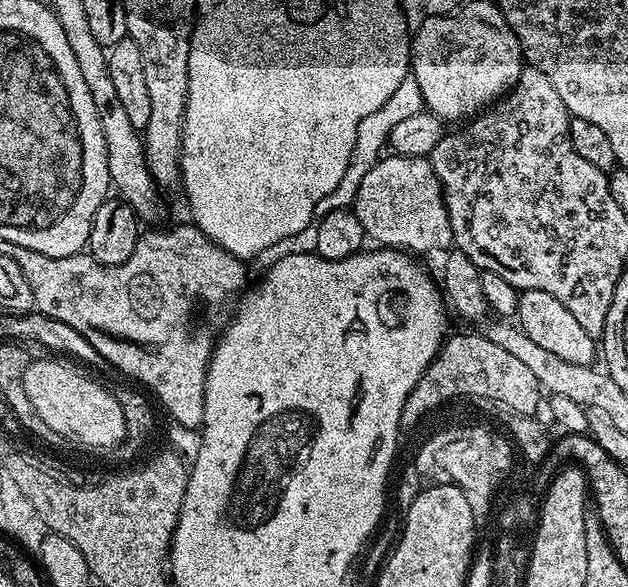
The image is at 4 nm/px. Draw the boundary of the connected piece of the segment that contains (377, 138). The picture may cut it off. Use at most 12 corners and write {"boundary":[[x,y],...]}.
{"boundary":[[409,74],[360,120],[350,161],[334,192],[315,205],[320,217],[351,207],[380,161],[396,124],[425,111]]}

